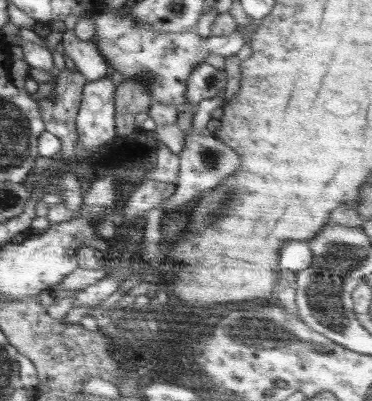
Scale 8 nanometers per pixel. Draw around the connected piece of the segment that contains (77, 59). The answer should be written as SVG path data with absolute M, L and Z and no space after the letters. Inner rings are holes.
M71 28L63 32L62 42L67 56L73 60L73 64L81 72L81 76L85 76L86 82L94 82L105 77L108 66L106 58L99 54L99 50L94 47L91 40L79 39L75 28Z

